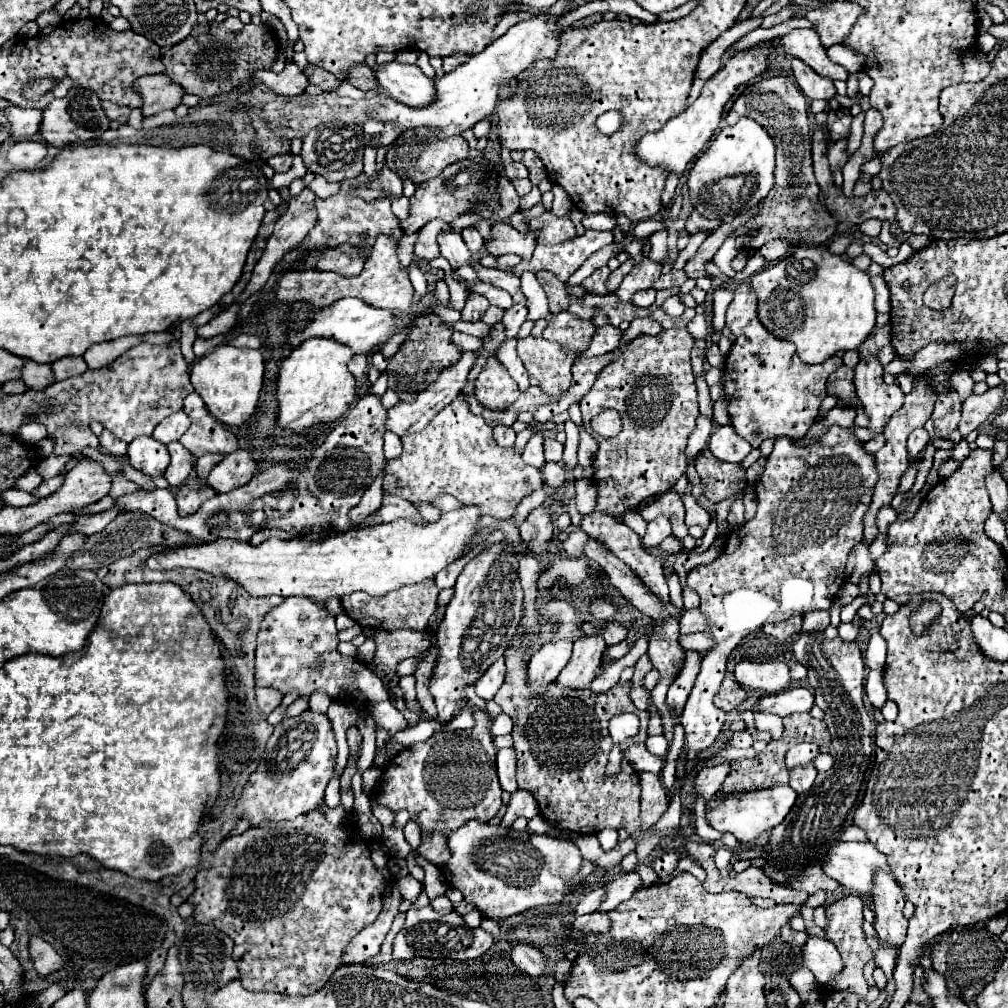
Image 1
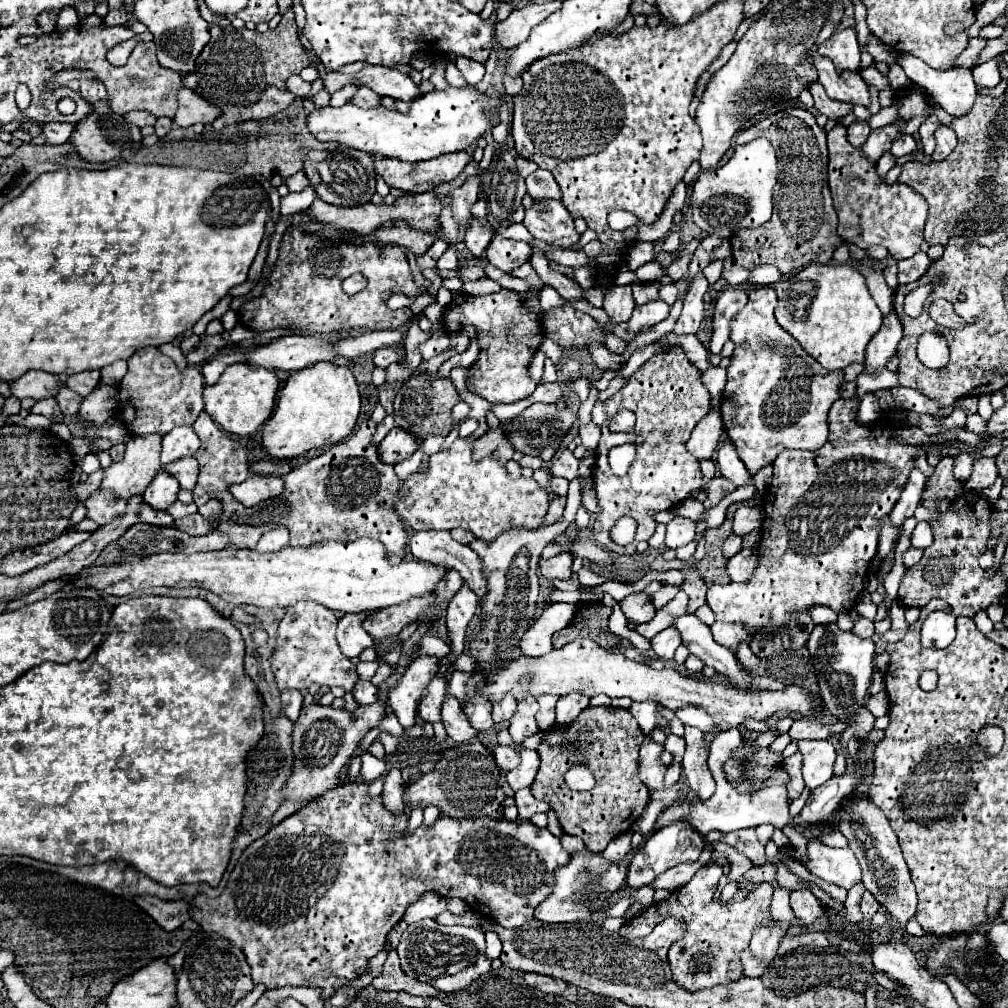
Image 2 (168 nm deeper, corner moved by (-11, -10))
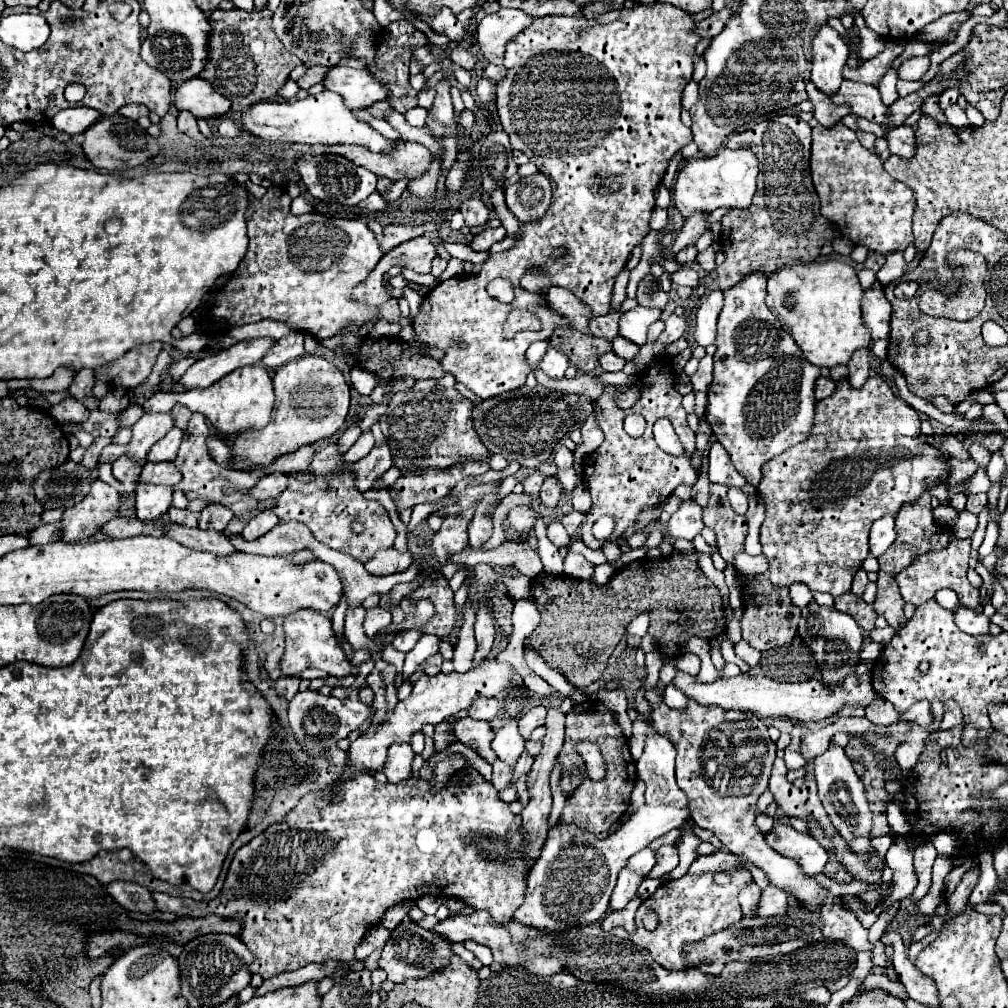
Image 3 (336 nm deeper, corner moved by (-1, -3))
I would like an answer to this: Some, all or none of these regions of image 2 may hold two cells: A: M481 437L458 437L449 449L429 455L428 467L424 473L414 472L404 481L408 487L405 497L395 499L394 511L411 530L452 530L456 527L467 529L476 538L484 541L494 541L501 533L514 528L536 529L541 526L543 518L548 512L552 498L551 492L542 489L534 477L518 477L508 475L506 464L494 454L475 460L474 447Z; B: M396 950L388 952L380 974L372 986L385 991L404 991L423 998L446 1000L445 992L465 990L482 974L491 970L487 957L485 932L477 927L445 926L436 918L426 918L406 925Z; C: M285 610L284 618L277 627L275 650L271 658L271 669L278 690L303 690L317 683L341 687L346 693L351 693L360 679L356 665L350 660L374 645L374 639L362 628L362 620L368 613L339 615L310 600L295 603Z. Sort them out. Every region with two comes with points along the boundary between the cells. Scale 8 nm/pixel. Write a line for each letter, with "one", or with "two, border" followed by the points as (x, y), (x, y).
A: one
B: two, border (396, 950), (400, 967), (410, 977), (426, 982), (443, 993)
C: two, border (340, 615), (336, 623), (335, 639), (339, 648), (350, 659)

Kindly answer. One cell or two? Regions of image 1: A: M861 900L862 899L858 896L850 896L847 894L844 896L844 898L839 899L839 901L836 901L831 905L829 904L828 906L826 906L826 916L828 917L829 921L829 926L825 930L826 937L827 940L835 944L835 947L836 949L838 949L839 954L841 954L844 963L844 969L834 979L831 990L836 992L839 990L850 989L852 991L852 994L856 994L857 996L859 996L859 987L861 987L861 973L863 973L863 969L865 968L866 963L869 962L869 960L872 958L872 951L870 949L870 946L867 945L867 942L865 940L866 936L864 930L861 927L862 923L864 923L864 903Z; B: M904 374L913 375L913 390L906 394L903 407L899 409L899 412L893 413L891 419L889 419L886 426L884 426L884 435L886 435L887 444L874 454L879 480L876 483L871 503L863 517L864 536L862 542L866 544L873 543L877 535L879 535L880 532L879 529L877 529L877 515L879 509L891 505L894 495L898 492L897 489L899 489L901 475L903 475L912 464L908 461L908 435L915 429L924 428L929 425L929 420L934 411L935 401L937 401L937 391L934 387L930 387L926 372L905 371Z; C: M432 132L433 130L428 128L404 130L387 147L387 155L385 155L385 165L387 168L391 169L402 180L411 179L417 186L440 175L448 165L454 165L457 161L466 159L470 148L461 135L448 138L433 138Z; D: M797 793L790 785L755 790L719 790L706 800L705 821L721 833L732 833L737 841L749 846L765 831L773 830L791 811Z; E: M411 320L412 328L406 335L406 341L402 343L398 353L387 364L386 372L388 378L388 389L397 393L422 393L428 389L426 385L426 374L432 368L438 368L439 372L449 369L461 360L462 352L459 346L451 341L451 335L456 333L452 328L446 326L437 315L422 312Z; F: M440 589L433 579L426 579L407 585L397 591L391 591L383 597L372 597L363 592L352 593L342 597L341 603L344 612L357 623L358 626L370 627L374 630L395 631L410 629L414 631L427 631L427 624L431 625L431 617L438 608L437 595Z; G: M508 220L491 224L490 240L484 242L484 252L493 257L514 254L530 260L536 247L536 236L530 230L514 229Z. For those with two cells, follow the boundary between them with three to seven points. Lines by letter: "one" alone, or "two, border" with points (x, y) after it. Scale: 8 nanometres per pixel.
A: one
B: one
C: one
D: one
E: one
F: one
G: one

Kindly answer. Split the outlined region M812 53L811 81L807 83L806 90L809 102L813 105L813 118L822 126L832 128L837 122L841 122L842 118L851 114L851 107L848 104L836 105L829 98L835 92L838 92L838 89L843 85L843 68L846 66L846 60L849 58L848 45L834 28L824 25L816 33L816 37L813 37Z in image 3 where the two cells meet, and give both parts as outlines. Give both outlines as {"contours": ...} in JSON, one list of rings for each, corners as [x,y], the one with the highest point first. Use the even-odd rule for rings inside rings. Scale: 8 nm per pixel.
{"contours":[[[[824,25],[813,37],[812,53],[811,82],[830,97],[843,85],[843,68],[849,58],[848,45],[834,28]]],[[[809,81],[806,85],[809,102],[813,105],[814,117],[819,124],[826,128],[832,128],[842,118],[851,114],[851,107],[848,104],[833,104],[829,96],[820,92],[813,82]]]]}

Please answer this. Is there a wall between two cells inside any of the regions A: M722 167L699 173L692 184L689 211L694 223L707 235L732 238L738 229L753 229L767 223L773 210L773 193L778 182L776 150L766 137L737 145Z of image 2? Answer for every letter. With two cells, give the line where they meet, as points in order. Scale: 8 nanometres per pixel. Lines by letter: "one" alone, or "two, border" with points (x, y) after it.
A: one

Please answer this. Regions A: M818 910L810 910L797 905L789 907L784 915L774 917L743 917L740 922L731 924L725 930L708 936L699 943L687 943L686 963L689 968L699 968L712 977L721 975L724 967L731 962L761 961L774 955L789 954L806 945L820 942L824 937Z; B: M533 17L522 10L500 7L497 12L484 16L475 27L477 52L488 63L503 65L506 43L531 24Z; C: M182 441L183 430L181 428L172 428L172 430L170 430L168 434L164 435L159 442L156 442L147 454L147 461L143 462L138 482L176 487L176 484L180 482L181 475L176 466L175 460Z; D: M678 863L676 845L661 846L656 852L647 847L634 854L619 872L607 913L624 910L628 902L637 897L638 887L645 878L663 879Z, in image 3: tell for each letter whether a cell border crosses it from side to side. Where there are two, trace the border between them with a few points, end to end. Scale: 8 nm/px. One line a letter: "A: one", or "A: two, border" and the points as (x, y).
A: one
B: one
C: two, border (147, 461), (161, 461), (174, 461)
D: two, border (655, 852), (656, 860), (649, 870), (647, 877)

